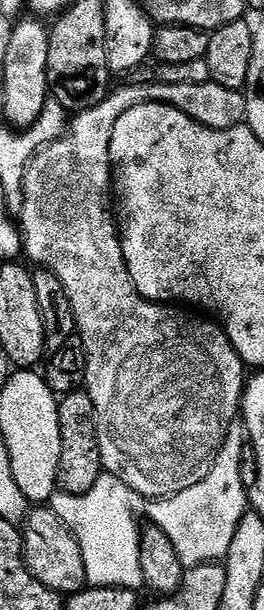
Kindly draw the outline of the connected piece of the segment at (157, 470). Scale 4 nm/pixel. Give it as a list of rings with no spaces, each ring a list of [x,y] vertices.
[[[154,81],[150,84],[138,84],[137,86],[117,85],[107,98],[104,98],[94,108],[79,111],[76,118],[67,123],[66,129],[57,142],[39,150],[32,161],[28,163],[24,173],[24,203],[22,212],[18,216],[18,225],[22,235],[22,250],[29,263],[37,262],[37,267],[54,272],[58,280],[62,280],[62,288],[66,288],[66,296],[70,296],[70,308],[74,308],[74,320],[76,332],[86,348],[86,380],[84,386],[88,391],[90,400],[94,400],[94,420],[98,428],[98,448],[100,449],[100,464],[107,473],[113,474],[117,482],[126,484],[129,490],[133,490],[137,496],[144,500],[159,500],[172,498],[178,492],[186,492],[186,488],[194,488],[194,484],[202,484],[206,476],[210,476],[210,468],[214,468],[214,460],[222,452],[222,444],[230,432],[230,428],[237,421],[244,401],[244,387],[246,385],[246,367],[238,352],[230,344],[223,326],[215,320],[209,320],[196,312],[189,312],[184,308],[177,308],[172,304],[151,302],[149,298],[143,298],[134,288],[134,280],[130,280],[130,272],[126,268],[124,259],[124,244],[120,241],[120,231],[117,219],[114,217],[114,183],[112,181],[112,161],[110,160],[110,140],[114,132],[114,124],[130,108],[141,106],[147,102],[161,102],[163,106],[178,108],[186,116],[190,116],[198,124],[209,126],[215,130],[225,130],[231,126],[239,126],[246,118],[246,98],[239,90],[227,90],[217,82],[206,81],[202,84],[166,84],[162,81]]]

